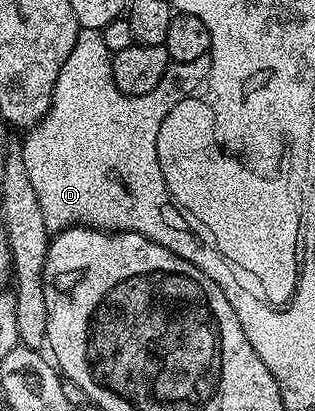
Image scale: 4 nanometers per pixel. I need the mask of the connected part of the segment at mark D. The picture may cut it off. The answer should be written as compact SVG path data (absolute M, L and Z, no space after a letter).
M84 28L80 31L73 50L69 50L69 58L65 58L65 66L61 66L61 74L57 74L57 86L51 95L51 105L43 121L22 137L25 167L33 190L37 194L44 224L51 234L58 234L72 226L97 228L105 232L136 232L159 244L159 216L155 216L155 204L151 204L151 95L126 96L113 82L111 57L113 53L105 46L102 31Z

